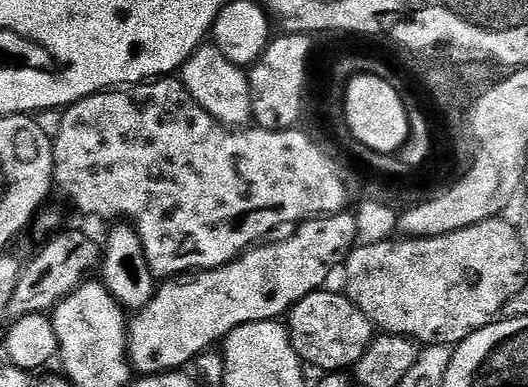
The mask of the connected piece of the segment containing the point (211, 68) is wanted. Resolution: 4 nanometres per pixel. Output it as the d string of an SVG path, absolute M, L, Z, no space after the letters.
M206 42L197 48L192 58L188 58L188 62L182 65L180 79L197 104L227 128L240 128L253 121L254 107L247 69L241 64L233 64L218 49L217 44Z

